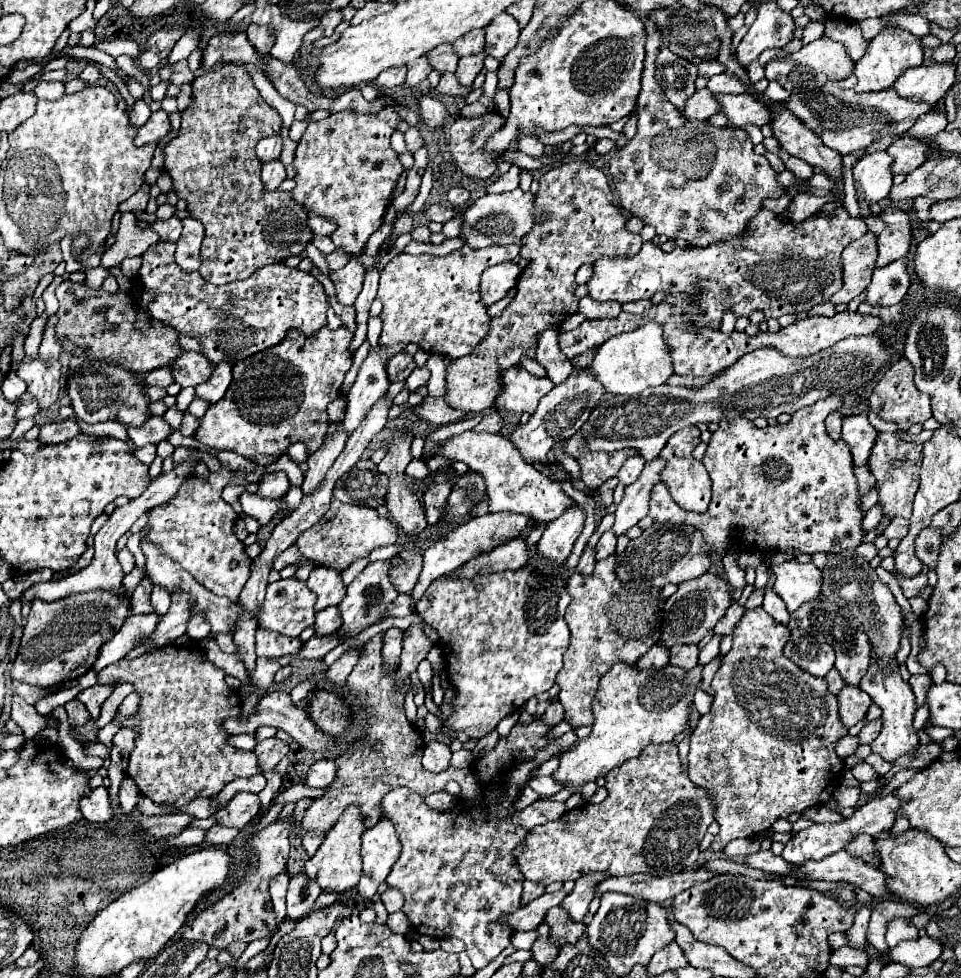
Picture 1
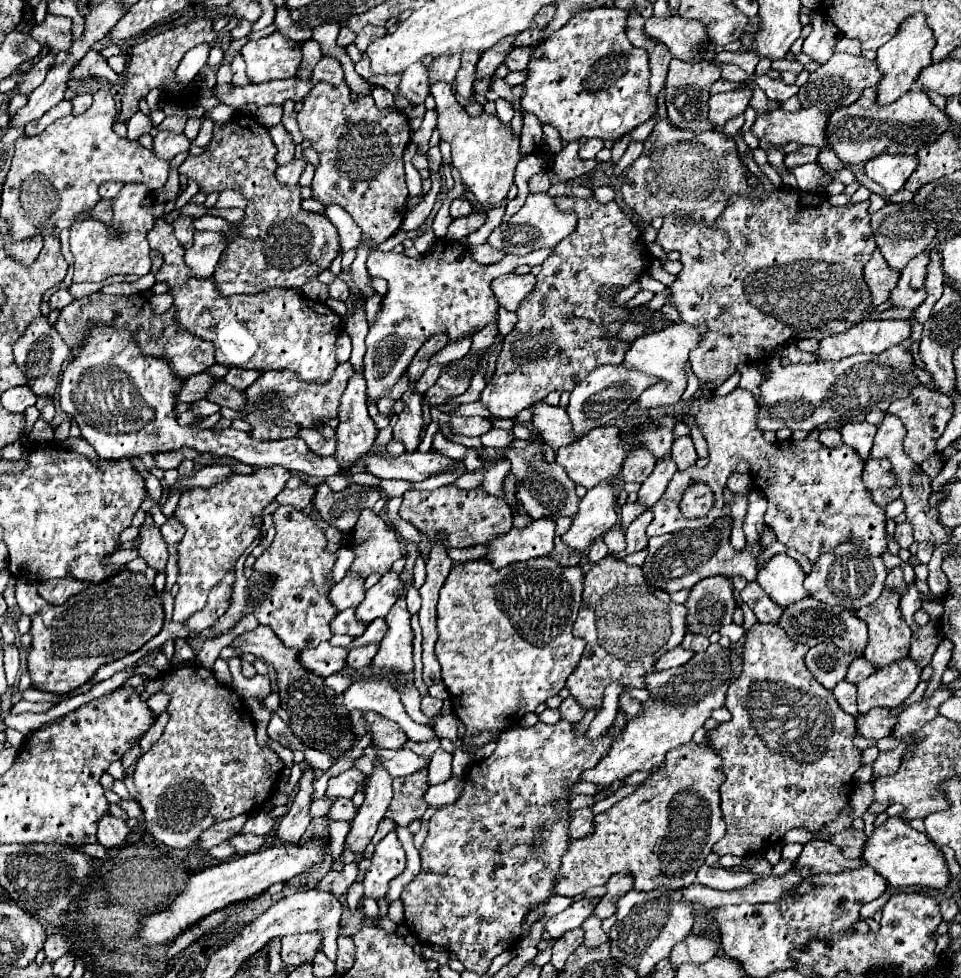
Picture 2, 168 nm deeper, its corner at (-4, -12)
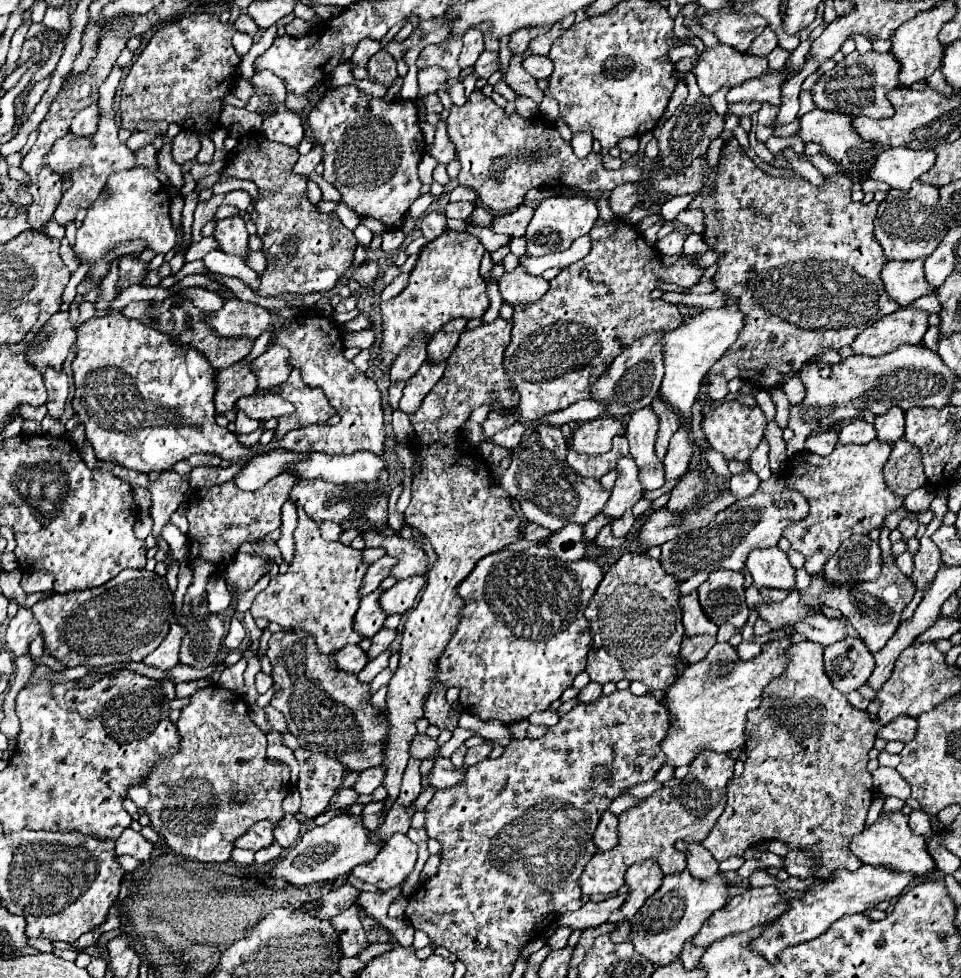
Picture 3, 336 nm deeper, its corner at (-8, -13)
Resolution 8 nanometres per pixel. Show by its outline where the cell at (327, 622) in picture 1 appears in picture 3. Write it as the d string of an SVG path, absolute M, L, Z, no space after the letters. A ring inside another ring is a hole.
M382 590L372 592L368 596L364 596L360 600L360 608L354 616L354 630L362 636L362 638L372 638L384 624L384 612L380 612L378 606L378 596Z

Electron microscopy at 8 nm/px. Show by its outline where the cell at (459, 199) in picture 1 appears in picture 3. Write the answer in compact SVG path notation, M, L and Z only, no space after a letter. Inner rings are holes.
M454 202L454 204L448 204L446 206L446 216L448 218L460 218L460 220L466 220L470 218L470 214L474 212L474 204L472 202Z

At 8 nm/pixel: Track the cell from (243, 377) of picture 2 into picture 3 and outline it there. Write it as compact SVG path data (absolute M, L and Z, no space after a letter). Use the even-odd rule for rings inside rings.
M272 346L252 362L252 370L258 380L258 388L266 390L266 388L282 384L288 378L292 368L288 368L286 358L288 358L288 352L284 352L284 348Z

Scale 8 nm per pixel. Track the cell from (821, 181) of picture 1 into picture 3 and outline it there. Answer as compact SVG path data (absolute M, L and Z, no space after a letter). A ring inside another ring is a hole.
M869 177L865 178L861 182L861 188L864 193L868 193L868 192L875 193L877 191L888 192L890 190L890 186L888 186L886 183L873 180Z

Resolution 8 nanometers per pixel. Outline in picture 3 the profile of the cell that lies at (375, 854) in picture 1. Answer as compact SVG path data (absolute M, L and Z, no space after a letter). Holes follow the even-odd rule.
M394 834L372 862L358 864L352 874L378 886L378 890L390 890L404 882L404 878L414 870L414 864L416 844L406 834Z

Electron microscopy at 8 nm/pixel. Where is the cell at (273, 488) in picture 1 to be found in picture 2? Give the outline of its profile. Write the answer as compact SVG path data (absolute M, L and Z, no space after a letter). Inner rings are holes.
M290 477L290 481L282 489L282 493L276 497L276 501L280 505L292 505L296 509L304 509L306 505L312 503L314 493L316 493L316 487L308 485L300 477Z

